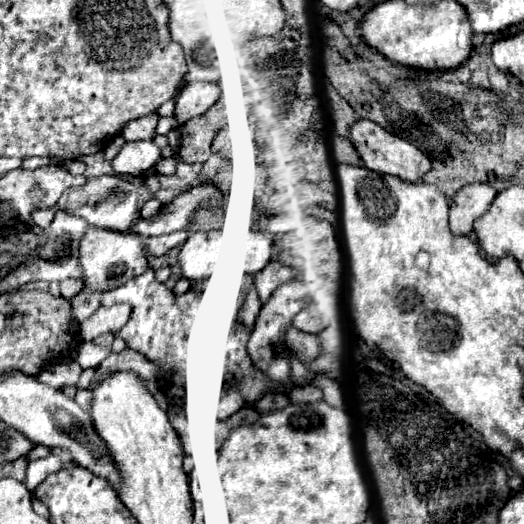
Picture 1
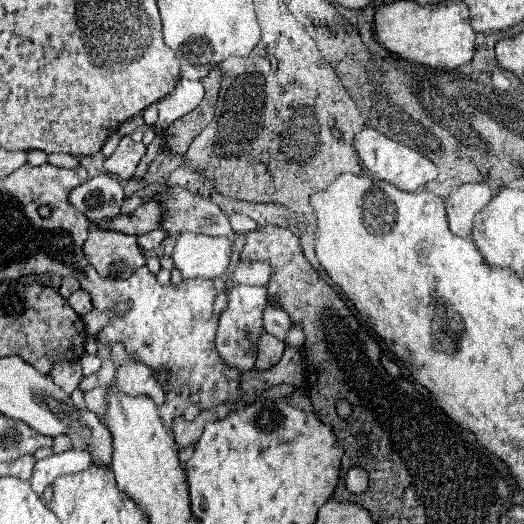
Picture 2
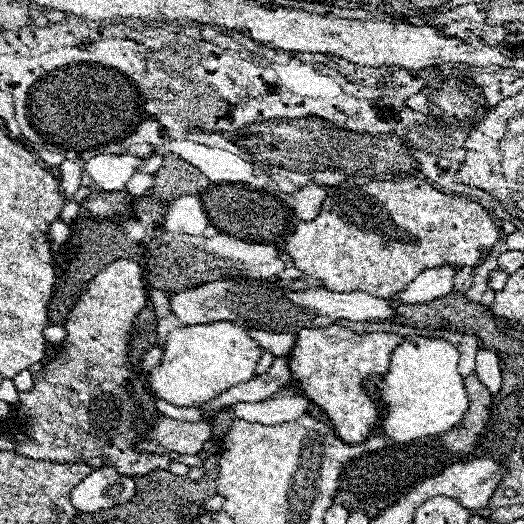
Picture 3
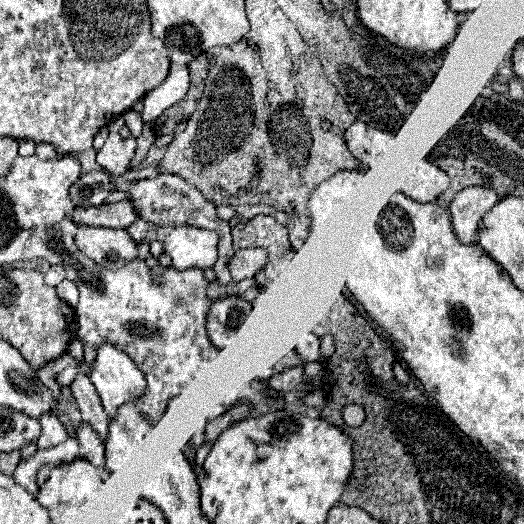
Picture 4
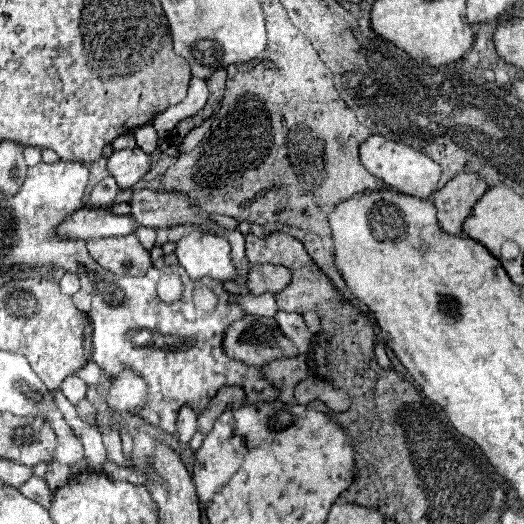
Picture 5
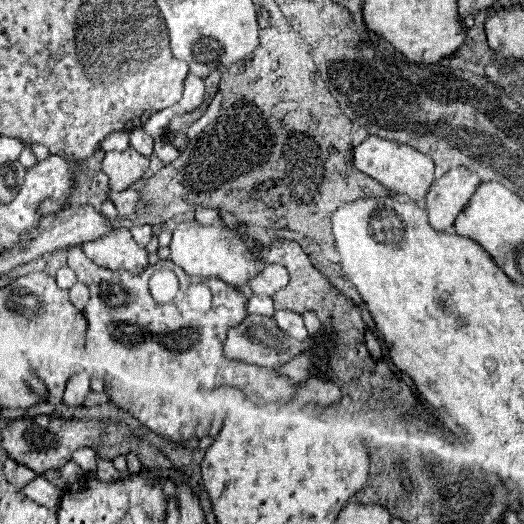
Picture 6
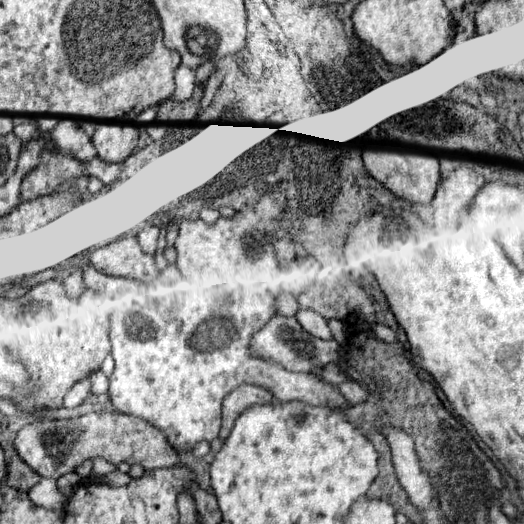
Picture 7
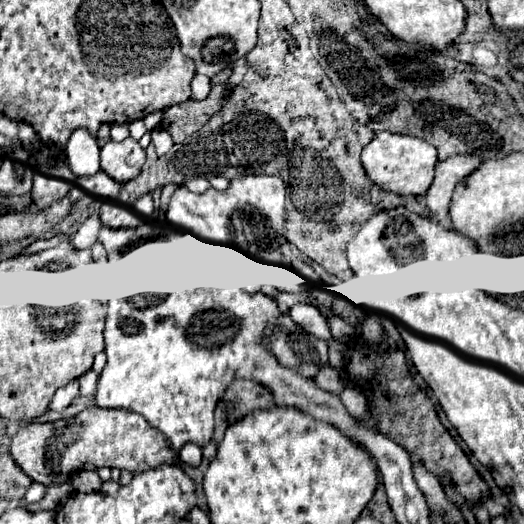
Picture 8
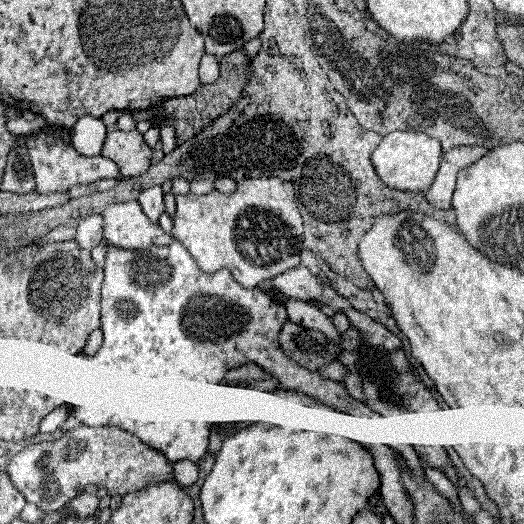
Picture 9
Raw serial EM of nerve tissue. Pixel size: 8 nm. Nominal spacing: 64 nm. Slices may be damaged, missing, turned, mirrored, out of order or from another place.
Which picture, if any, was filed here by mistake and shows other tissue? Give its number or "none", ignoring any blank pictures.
3

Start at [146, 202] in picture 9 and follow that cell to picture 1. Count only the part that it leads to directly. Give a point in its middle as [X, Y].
[159, 246]

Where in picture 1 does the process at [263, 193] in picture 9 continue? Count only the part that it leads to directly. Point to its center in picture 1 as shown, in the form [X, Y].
[205, 255]

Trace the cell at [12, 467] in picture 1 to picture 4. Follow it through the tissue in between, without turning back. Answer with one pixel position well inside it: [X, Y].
[2, 463]

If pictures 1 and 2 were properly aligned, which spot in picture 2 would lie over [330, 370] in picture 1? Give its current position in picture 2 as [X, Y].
[287, 370]

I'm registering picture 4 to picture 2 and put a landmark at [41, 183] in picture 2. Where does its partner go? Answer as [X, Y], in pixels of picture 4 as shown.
[33, 176]

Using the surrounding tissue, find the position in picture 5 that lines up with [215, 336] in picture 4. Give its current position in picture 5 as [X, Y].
[229, 348]

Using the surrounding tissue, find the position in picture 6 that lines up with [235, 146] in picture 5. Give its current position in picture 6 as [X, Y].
[229, 145]

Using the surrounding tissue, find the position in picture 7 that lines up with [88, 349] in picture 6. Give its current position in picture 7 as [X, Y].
[109, 347]

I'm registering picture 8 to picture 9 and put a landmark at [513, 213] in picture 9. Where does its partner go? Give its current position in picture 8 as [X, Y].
[509, 220]

